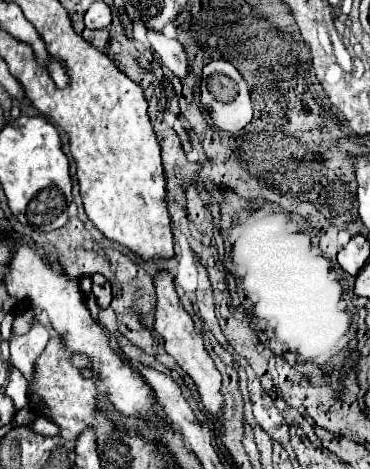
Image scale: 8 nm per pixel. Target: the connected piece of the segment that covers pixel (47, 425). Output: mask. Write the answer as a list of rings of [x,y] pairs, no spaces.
[[[37,417],[35,423],[31,425],[31,431],[39,433],[39,435],[59,435],[59,427],[53,421],[49,421],[47,417]]]

